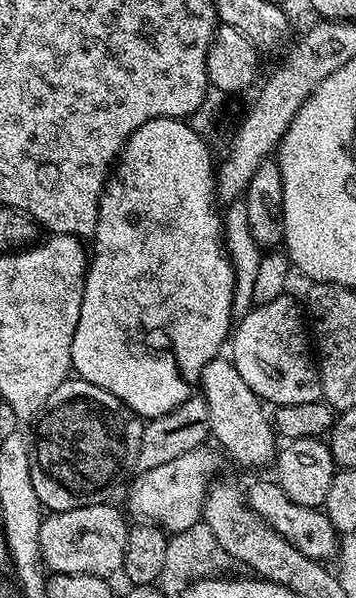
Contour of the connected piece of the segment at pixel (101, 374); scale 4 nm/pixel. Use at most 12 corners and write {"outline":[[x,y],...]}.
{"outline":[[187,119],[126,142],[72,366],[170,414],[234,328],[217,165]]}

